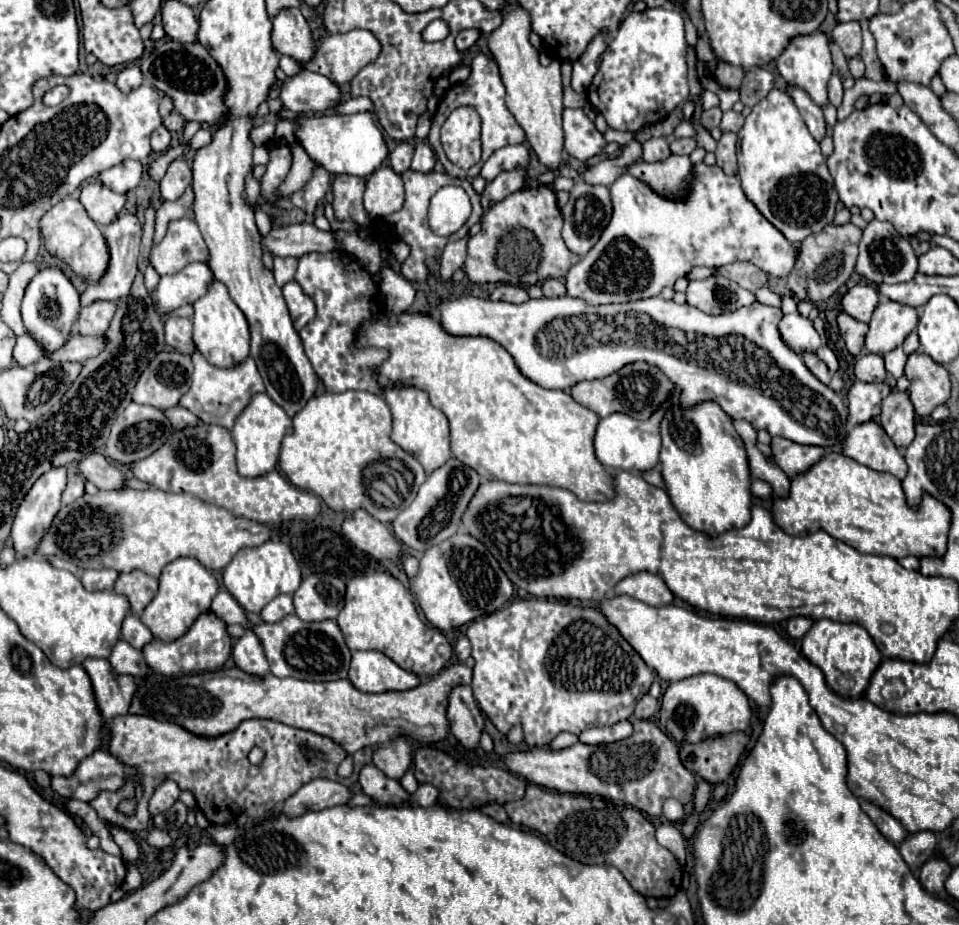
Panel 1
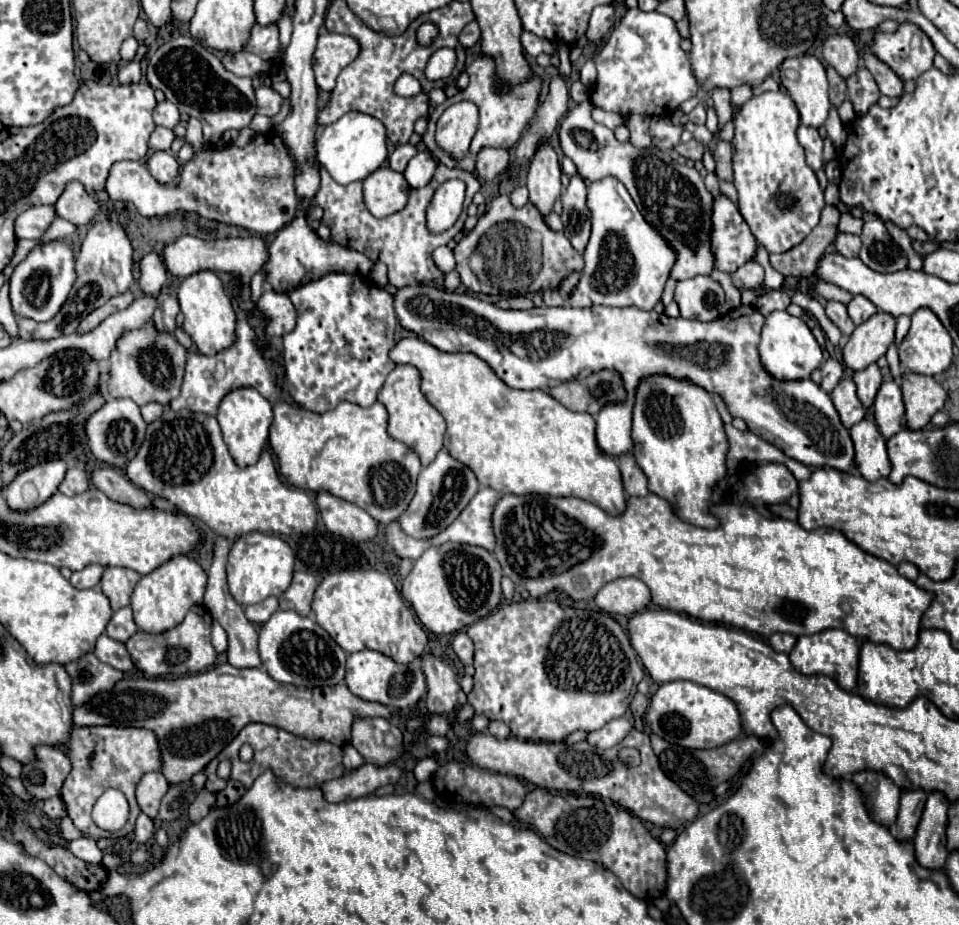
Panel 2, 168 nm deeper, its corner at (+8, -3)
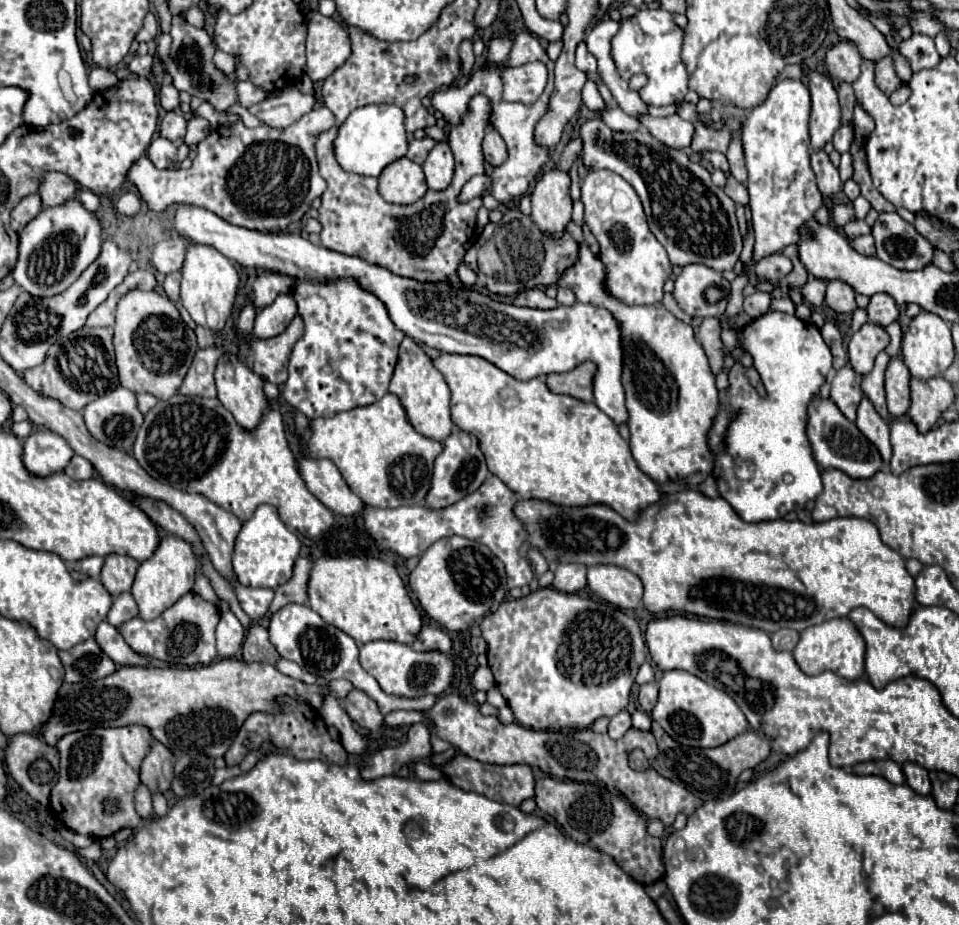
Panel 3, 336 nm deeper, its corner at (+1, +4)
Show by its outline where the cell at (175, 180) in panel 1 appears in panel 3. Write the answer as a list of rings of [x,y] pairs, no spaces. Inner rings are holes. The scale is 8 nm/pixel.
[[[157,136],[151,142],[151,146],[147,150],[147,156],[155,164],[155,168],[161,168],[161,170],[171,168],[173,164],[177,164],[177,146],[171,140]]]

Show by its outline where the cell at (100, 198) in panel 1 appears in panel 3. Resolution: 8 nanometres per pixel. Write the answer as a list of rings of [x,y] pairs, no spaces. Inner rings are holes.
[[[51,172],[47,178],[43,178],[39,194],[43,198],[43,206],[61,206],[75,198],[77,184],[61,172]]]

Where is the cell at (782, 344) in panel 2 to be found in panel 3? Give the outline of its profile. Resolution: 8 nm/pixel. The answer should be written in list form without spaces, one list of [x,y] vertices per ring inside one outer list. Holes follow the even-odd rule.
[[[767,312],[755,318],[751,324],[743,328],[743,348],[753,356],[755,370],[761,376],[761,382],[767,390],[765,400],[741,400],[727,402],[729,396],[721,394],[721,406],[729,406],[737,410],[733,422],[727,430],[725,452],[715,456],[715,478],[723,498],[735,506],[735,512],[745,522],[763,522],[783,518],[791,510],[801,510],[807,500],[813,500],[823,490],[817,462],[811,454],[809,440],[805,436],[807,422],[807,404],[819,392],[821,384],[831,374],[831,350],[825,344],[819,328],[811,322],[803,322],[797,316],[785,312]],[[785,476],[791,476],[791,482],[785,482]]]

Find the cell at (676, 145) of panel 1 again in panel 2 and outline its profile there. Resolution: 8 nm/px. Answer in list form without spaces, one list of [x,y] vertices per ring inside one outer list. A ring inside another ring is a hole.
[[[690,139],[688,143],[680,143],[680,145],[676,145],[674,149],[676,149],[682,157],[692,159],[692,161],[700,161],[702,155],[704,155],[704,145],[702,145],[700,141],[696,141],[696,139]]]

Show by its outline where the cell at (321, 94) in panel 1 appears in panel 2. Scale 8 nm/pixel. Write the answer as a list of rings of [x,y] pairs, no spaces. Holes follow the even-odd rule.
[[[262,85],[258,89],[254,89],[256,93],[256,111],[260,115],[266,115],[266,117],[274,117],[278,111],[280,111],[280,103],[282,103],[282,97],[272,91],[270,87]]]

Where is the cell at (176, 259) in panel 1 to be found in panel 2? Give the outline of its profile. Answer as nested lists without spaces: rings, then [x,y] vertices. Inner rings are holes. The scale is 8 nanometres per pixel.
[[[148,253],[140,261],[142,277],[138,281],[142,293],[158,293],[160,287],[166,283],[166,269],[162,257],[158,253]]]

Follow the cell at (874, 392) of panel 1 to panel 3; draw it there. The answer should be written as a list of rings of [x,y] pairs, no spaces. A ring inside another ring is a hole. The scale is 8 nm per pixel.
[[[849,364],[843,366],[843,370],[837,370],[831,380],[831,400],[851,422],[857,416],[857,406],[861,398],[863,392],[859,388],[859,376],[855,374],[855,370]]]

